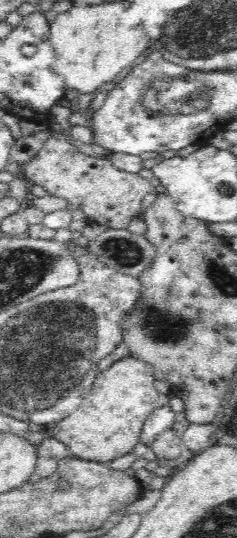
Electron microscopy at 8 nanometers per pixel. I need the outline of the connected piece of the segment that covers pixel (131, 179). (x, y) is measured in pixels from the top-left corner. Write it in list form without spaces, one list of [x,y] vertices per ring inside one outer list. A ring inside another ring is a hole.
[[[50,131],[50,137],[44,142],[40,151],[25,165],[21,176],[27,184],[44,187],[47,194],[68,201],[67,211],[80,210],[90,223],[96,222],[109,229],[127,229],[132,218],[141,215],[142,201],[146,195],[159,189],[156,182],[148,181],[138,173],[128,173],[114,167],[109,157],[98,158],[81,153],[66,136],[56,131]]]

